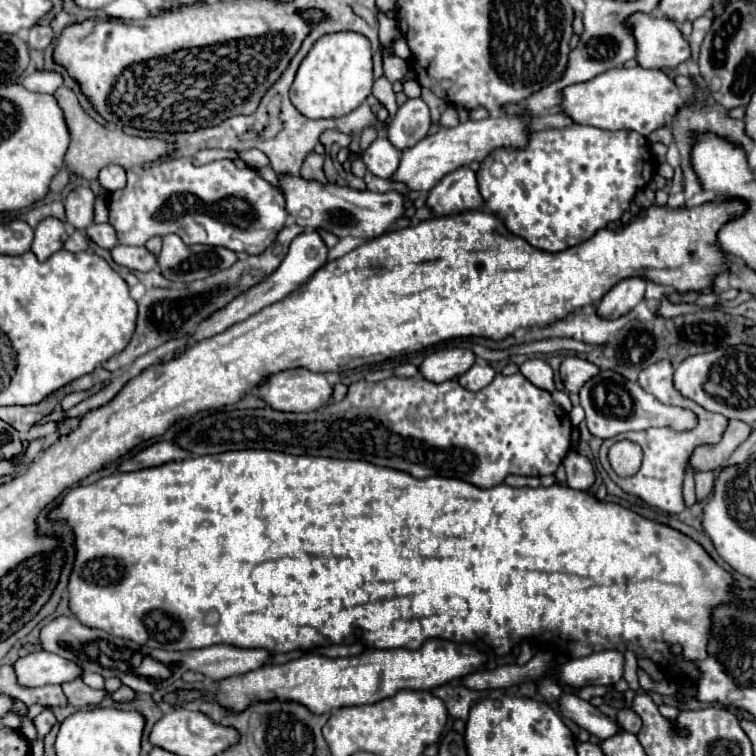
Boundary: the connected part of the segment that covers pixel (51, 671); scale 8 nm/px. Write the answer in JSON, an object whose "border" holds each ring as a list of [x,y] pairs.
{"border":[[[35,651],[29,653],[27,657],[21,657],[15,663],[15,671],[23,687],[67,683],[77,677],[83,677],[85,673],[77,663],[49,651]]]}

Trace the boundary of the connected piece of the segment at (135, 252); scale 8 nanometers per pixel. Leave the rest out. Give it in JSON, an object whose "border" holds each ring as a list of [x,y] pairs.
{"border":[[[117,245],[111,251],[113,261],[131,269],[131,271],[153,271],[157,267],[157,255],[147,251],[145,247],[129,247]]]}

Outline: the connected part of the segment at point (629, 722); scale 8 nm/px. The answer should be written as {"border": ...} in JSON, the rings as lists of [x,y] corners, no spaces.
{"border":[[[621,709],[619,715],[617,715],[617,721],[619,721],[619,725],[621,725],[625,731],[629,731],[629,733],[639,733],[641,727],[643,727],[641,717],[639,717],[633,709]]]}

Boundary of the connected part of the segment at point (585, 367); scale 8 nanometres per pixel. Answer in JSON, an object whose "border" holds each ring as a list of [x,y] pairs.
{"border":[[[567,357],[559,369],[561,381],[565,383],[565,389],[569,393],[577,393],[597,373],[599,373],[599,367],[581,357]]]}

